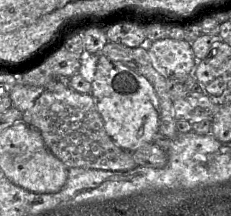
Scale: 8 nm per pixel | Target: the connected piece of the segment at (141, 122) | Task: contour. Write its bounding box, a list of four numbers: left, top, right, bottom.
[91,55,159,153]

